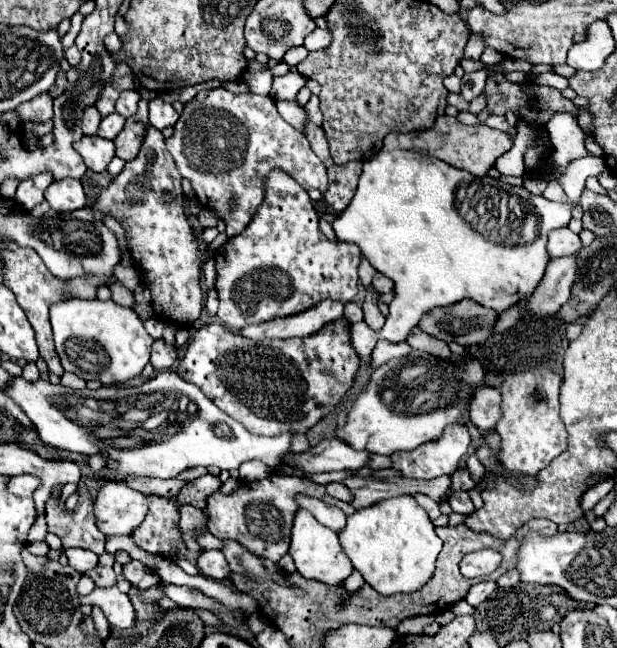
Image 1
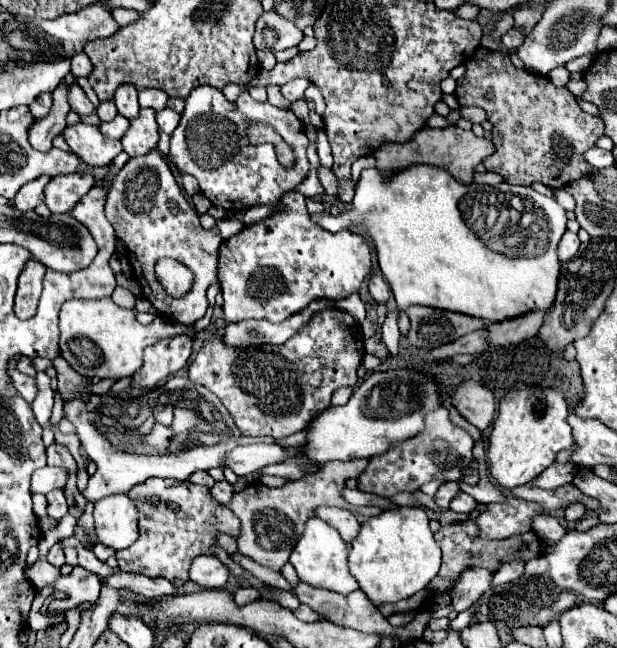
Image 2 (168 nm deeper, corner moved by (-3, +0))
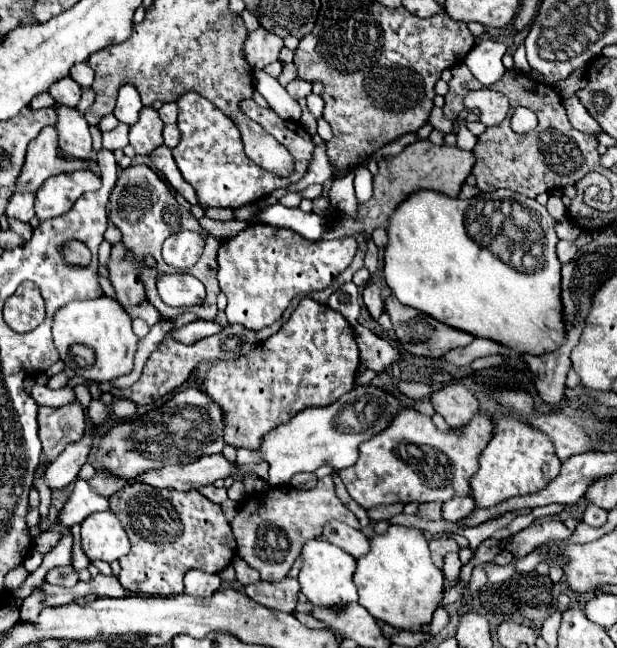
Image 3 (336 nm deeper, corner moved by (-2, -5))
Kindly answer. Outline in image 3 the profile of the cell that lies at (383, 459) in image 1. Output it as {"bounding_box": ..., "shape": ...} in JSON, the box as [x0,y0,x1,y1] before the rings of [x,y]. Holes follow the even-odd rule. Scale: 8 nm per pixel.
{"bounding_box":[231,474,359,582],"shape":[[[333,474],[321,478],[313,490],[271,488],[259,494],[249,494],[231,522],[233,534],[237,538],[237,554],[249,566],[259,570],[263,580],[269,582],[283,580],[291,570],[293,562],[297,560],[303,540],[319,538],[323,524],[333,518],[353,528],[359,528],[357,516],[351,510],[347,510],[335,496]]]}

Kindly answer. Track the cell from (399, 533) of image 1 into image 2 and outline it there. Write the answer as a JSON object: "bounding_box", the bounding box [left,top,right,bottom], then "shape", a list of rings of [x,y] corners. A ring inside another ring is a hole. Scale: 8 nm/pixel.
{"bounding_box":[348,507,440,603],"shape":[[[402,507],[400,511],[384,511],[362,525],[356,541],[348,543],[348,565],[358,579],[362,593],[370,603],[396,603],[422,591],[440,569],[440,547],[428,527],[428,517],[422,509]]]}

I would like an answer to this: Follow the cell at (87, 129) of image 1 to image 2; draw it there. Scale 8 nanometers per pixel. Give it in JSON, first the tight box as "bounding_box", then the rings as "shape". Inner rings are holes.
{"bounding_box":[66,81,94,117],"shape":[[[66,81],[68,83],[68,101],[70,101],[70,109],[76,111],[80,117],[82,115],[90,115],[94,111],[90,99],[86,97],[86,93],[82,91],[82,87],[76,81]]]}

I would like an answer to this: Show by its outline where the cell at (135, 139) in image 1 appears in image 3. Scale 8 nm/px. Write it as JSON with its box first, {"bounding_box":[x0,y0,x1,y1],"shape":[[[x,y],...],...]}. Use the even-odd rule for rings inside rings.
{"bounding_box":[129,108,163,156],"shape":[[[143,108],[139,112],[139,120],[131,126],[129,132],[129,144],[135,148],[135,154],[147,156],[155,148],[159,148],[163,144],[161,130],[163,130],[163,122],[159,114],[153,108]]]}

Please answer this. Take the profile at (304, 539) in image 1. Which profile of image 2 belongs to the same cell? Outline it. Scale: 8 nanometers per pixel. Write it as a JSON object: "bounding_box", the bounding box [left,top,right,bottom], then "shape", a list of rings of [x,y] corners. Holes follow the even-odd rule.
{"bounding_box":[290,517,358,595],"shape":[[[312,517],[306,523],[302,539],[298,541],[298,545],[294,547],[294,551],[290,555],[290,563],[294,565],[300,581],[310,585],[310,587],[320,587],[320,589],[328,589],[328,591],[340,589],[336,593],[342,593],[342,595],[348,595],[348,593],[358,589],[358,581],[352,577],[350,569],[348,569],[348,547],[346,547],[346,543],[342,541],[342,537],[338,535],[336,529],[332,529],[330,525],[326,525],[318,517]]]}

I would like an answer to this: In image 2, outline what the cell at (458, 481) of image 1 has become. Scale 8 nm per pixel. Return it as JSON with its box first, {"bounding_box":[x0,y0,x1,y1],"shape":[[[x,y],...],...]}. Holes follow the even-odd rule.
{"bounding_box":[434,483,460,509],"shape":[[[442,483],[440,489],[438,489],[436,495],[434,495],[434,503],[436,503],[440,509],[448,509],[450,499],[452,499],[458,491],[460,491],[458,483]]]}

